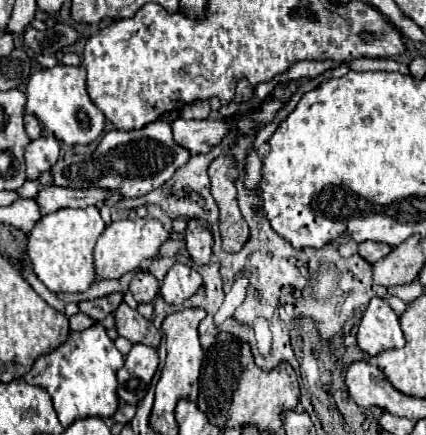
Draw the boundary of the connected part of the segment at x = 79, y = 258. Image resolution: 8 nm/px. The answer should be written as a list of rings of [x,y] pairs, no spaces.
[[[95,206],[87,208],[61,208],[53,214],[41,216],[27,236],[27,258],[37,278],[51,292],[83,292],[95,282],[93,246],[105,224]]]

